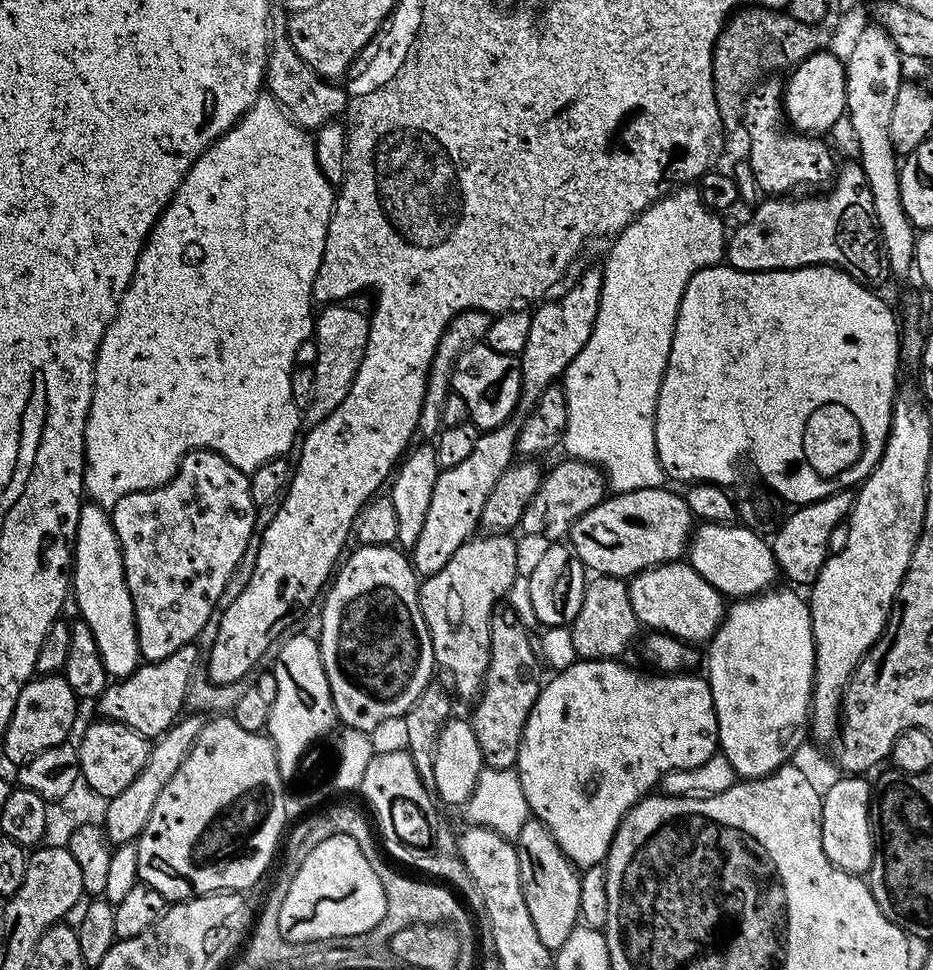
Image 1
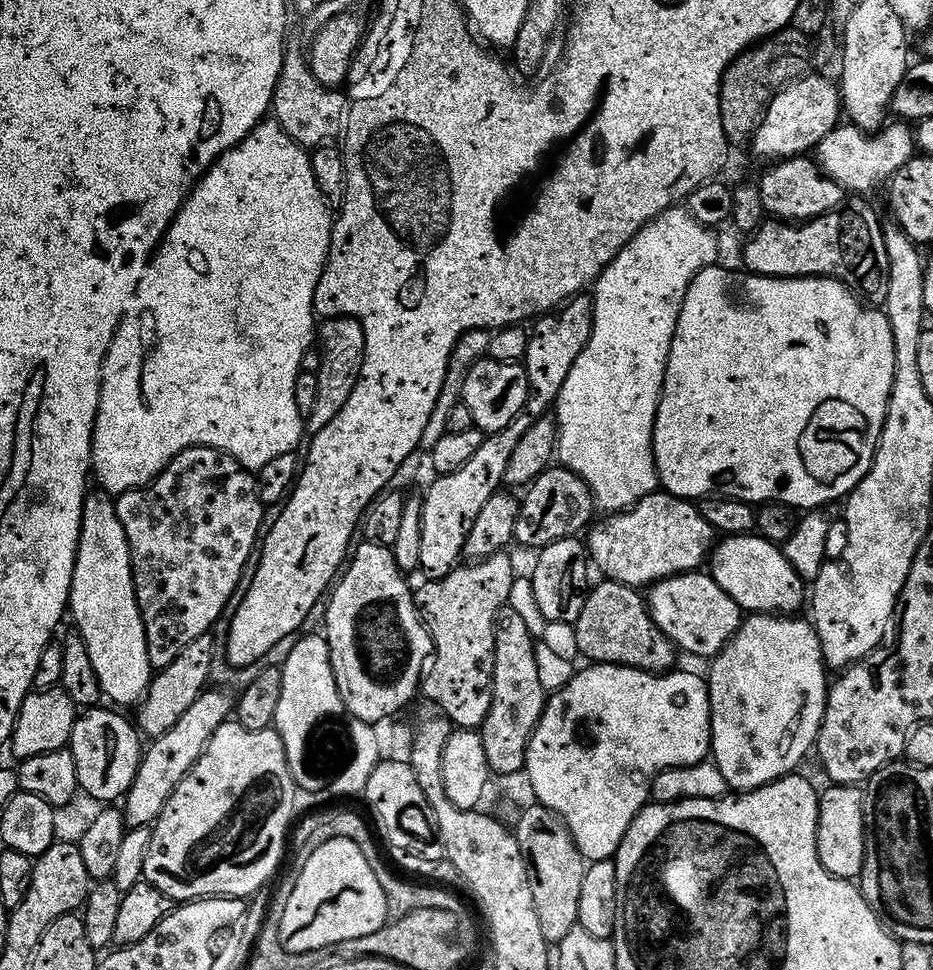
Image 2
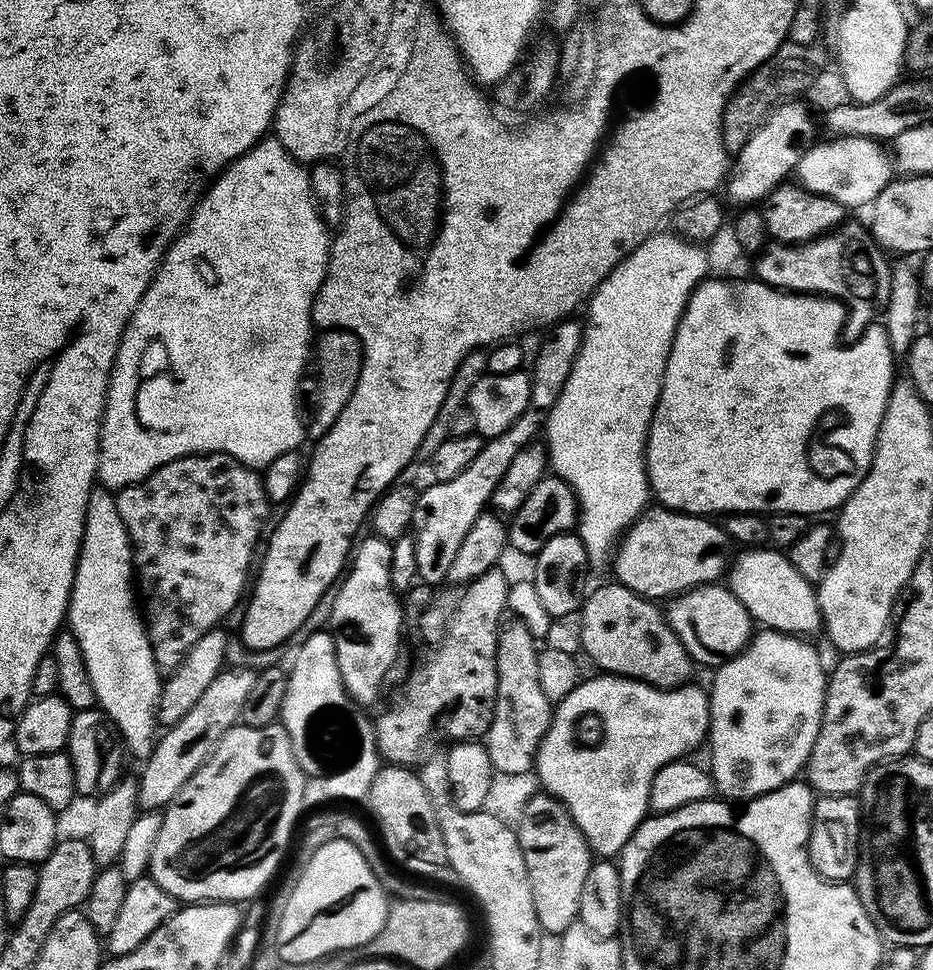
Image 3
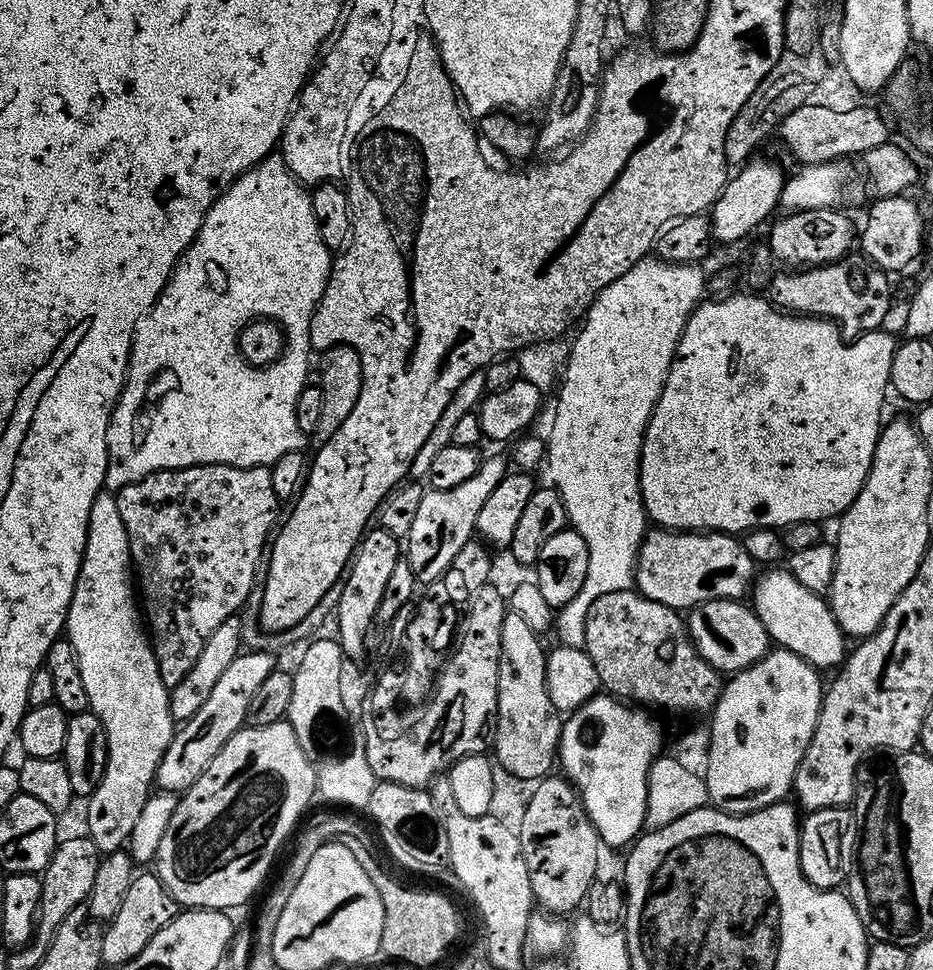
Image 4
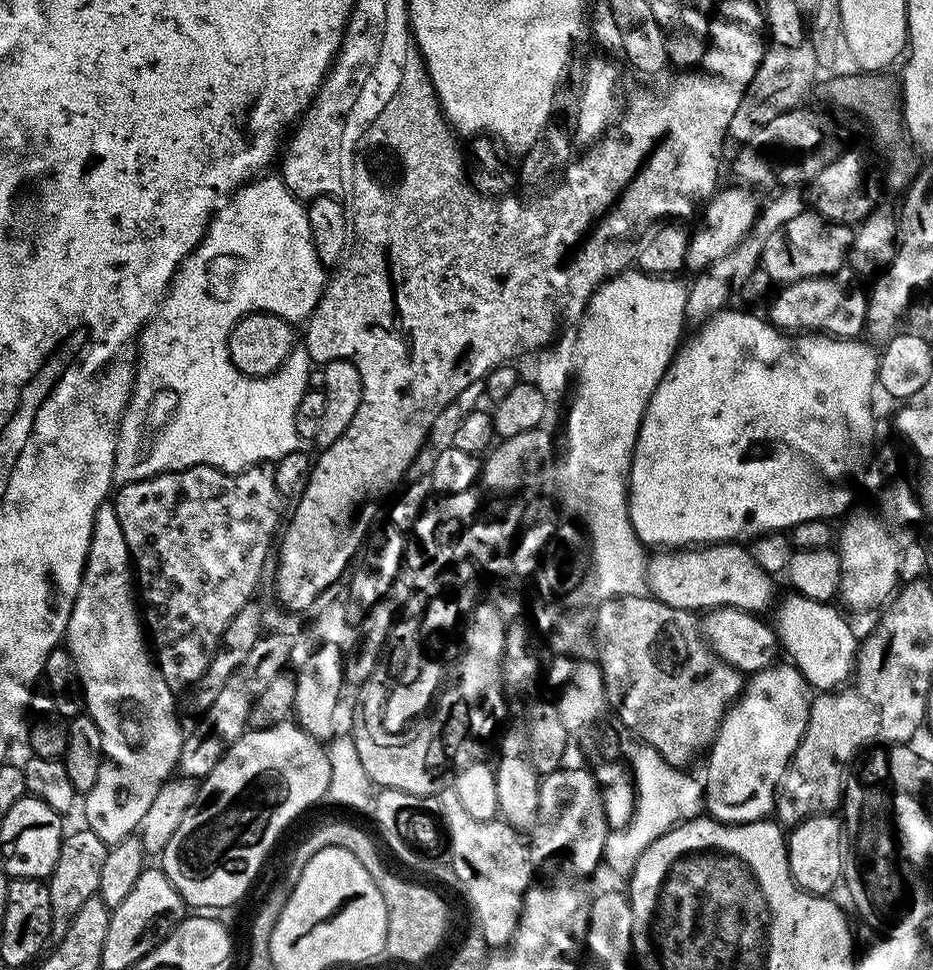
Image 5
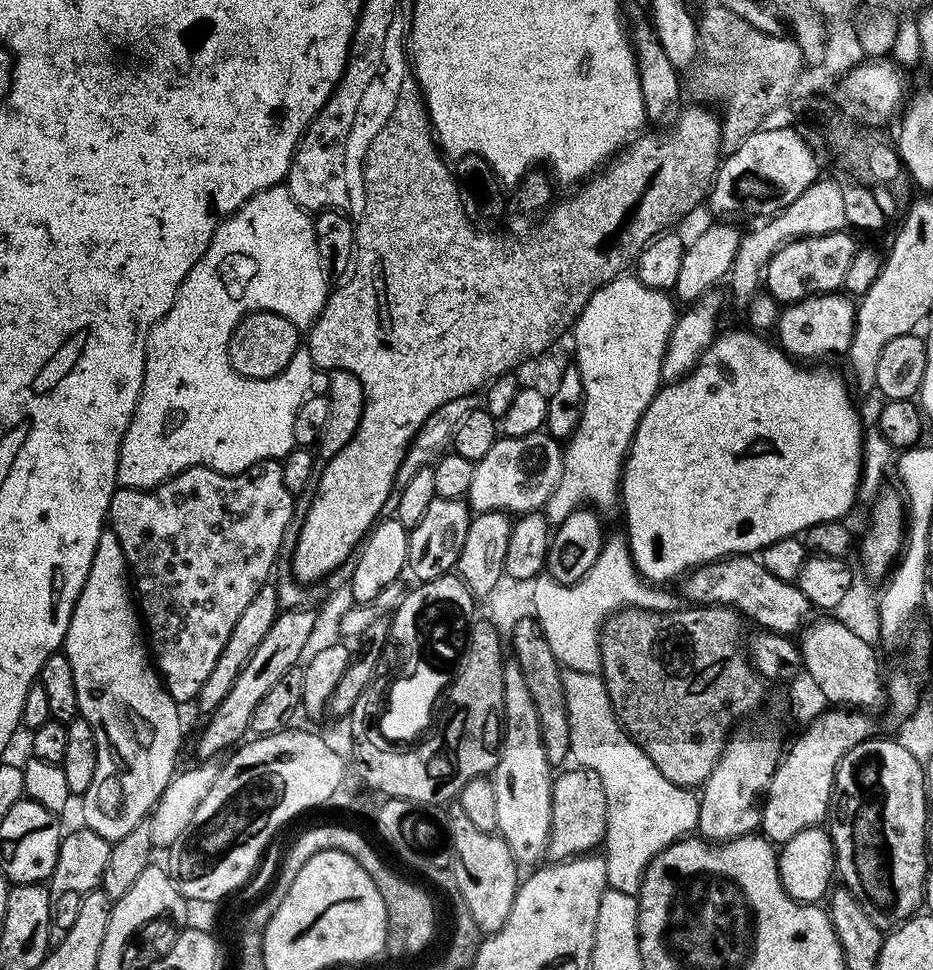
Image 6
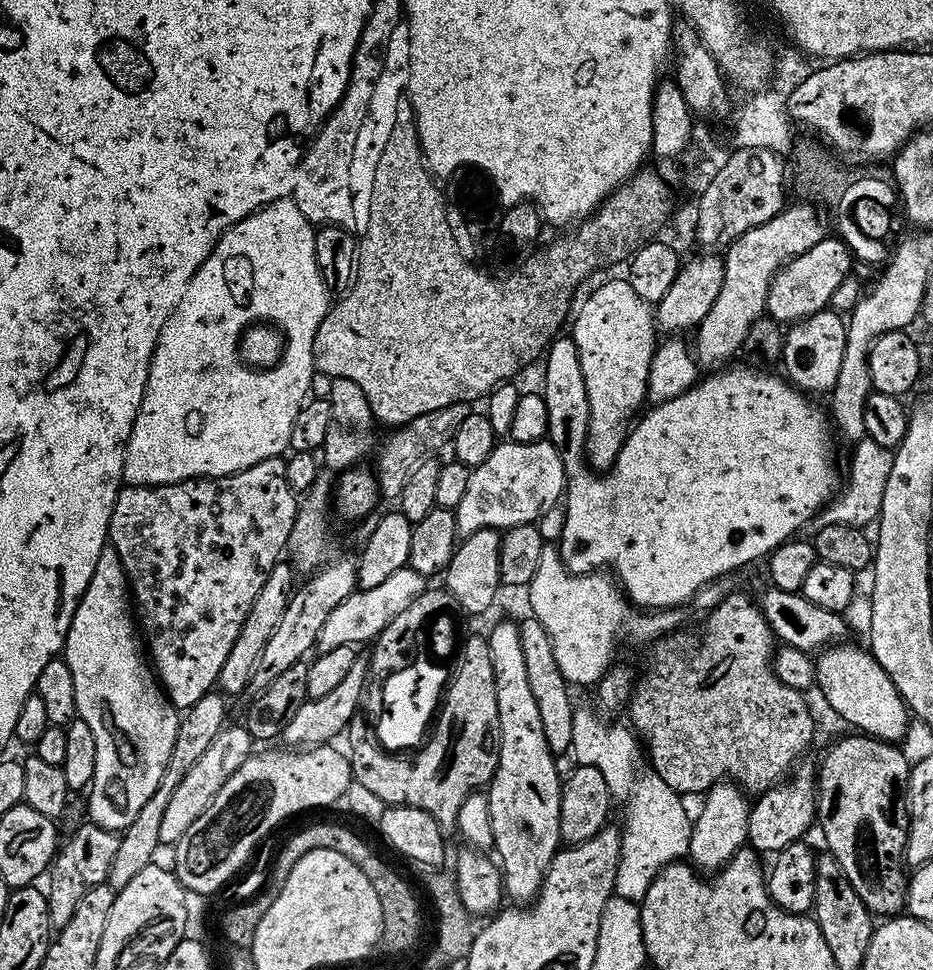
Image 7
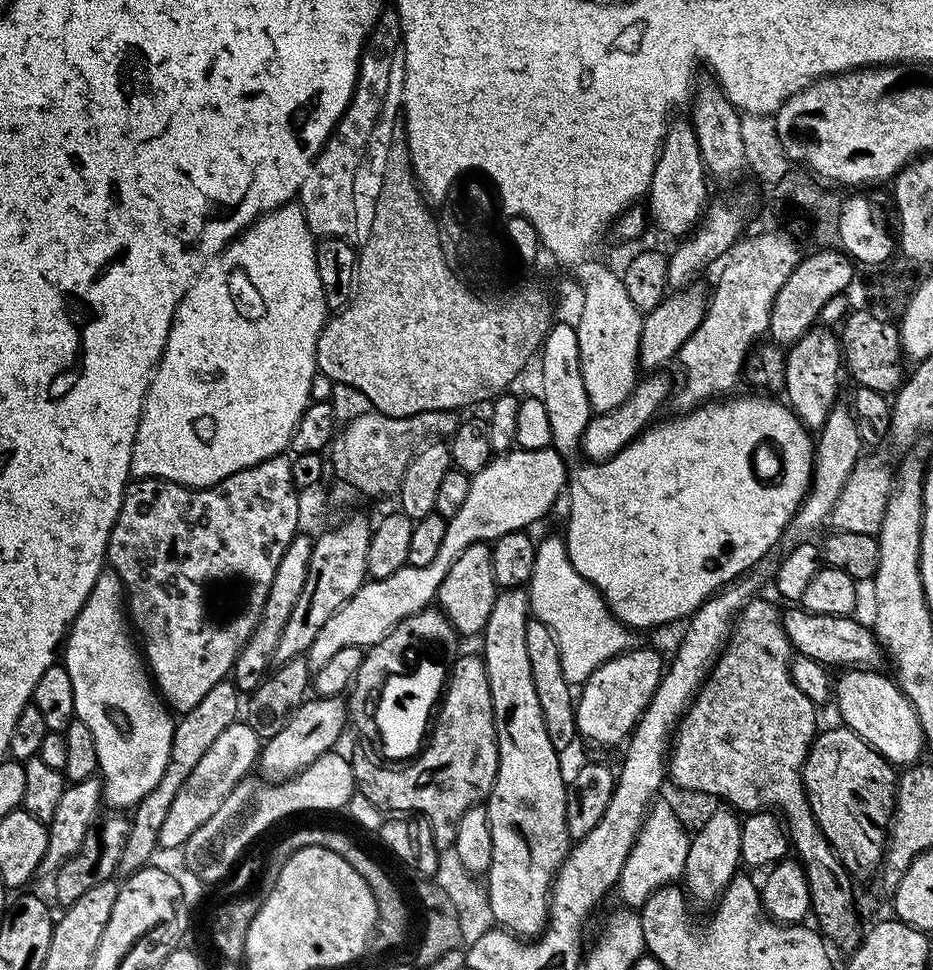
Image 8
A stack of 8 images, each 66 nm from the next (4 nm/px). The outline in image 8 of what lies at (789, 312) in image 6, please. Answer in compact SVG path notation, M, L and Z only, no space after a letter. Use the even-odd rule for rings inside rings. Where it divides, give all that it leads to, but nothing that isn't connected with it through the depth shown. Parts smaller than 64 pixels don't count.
M813 326L798 342L786 348L786 382L783 395L792 413L809 430L818 430L832 413L840 392L840 372L842 376L842 340L831 327Z

